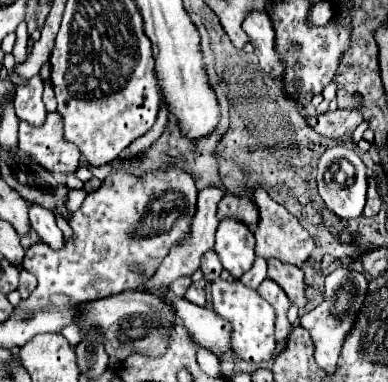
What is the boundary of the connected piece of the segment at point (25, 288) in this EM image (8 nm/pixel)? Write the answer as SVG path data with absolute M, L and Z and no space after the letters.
M22 268L22 272L20 272L20 284L18 284L18 292L20 292L20 296L26 298L34 288L36 288L36 276Z

